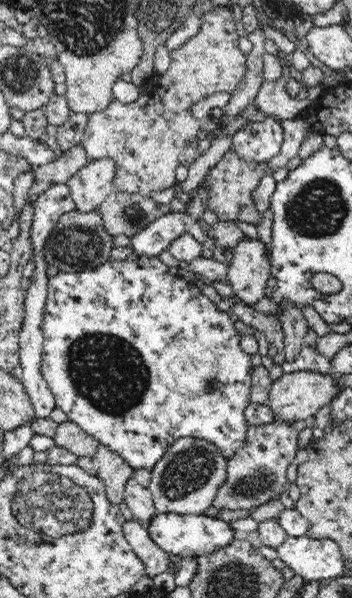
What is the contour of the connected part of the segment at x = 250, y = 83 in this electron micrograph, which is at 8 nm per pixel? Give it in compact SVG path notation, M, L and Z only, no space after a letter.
M259 26L254 32L248 33L248 40L253 43L252 51L247 57L247 71L244 75L245 79L236 86L236 90L231 92L231 97L228 104L223 108L223 114L225 116L234 116L239 114L256 98L258 90L262 90L264 82L262 78L263 68L263 54L264 43L267 38L264 34L264 30Z

